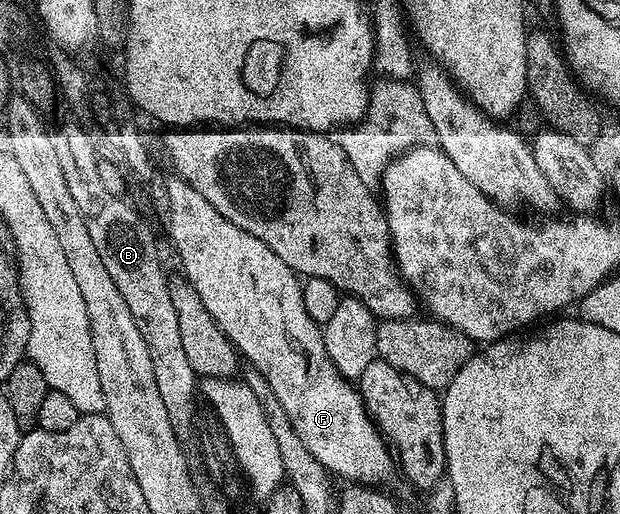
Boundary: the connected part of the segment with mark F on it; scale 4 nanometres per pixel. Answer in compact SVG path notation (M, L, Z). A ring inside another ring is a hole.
M170 174L166 175L164 179L165 196L163 204L165 208L166 206L169 207L169 236L173 239L173 248L177 251L178 258L181 259L180 271L191 282L191 286L195 286L195 294L199 294L199 298L203 298L203 306L207 306L211 318L215 318L215 322L223 330L223 334L237 349L238 353L248 363L253 364L254 368L259 370L259 374L263 374L263 378L267 378L271 390L275 390L280 404L283 405L283 410L287 410L287 418L291 418L291 426L295 426L295 434L299 434L303 446L307 446L307 450L311 450L311 454L315 454L315 458L325 467L326 472L334 477L342 476L343 479L349 480L345 482L352 482L357 486L385 486L381 484L387 483L392 478L393 472L395 476L394 453L385 437L382 436L381 429L377 427L373 417L365 408L360 391L350 381L346 380L341 375L341 371L331 362L331 358L327 354L322 329L311 318L311 314L307 314L307 306L303 306L302 281L297 273L293 272L291 266L287 266L287 262L283 262L283 258L279 258L279 254L272 252L262 240L247 234L247 230L239 230L239 226L227 222L227 218L223 218L223 214L219 214L219 210L215 210L215 206L211 206L211 202L207 202L207 198L203 198L203 194L199 194L199 190L195 190L195 186L191 186L182 176Z

